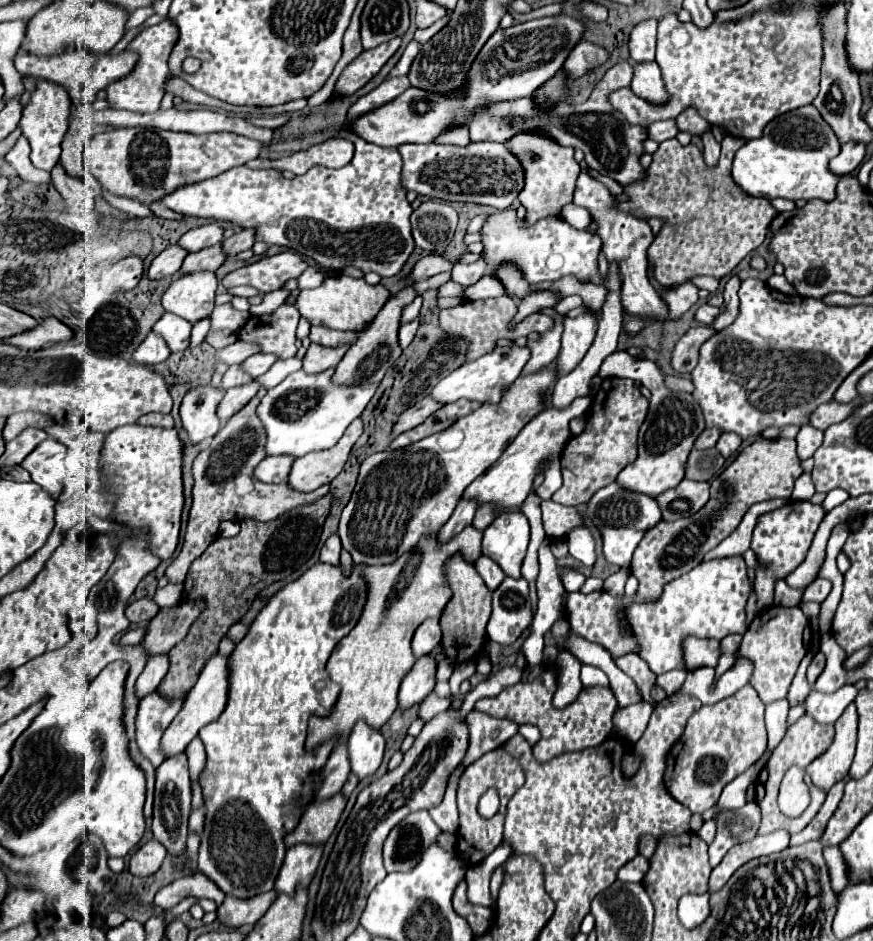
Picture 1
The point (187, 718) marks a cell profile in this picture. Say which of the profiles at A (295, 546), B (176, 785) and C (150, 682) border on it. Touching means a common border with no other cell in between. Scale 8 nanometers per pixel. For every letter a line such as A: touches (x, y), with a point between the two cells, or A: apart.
A: touches (198, 675)
B: touches (174, 755)
C: apart

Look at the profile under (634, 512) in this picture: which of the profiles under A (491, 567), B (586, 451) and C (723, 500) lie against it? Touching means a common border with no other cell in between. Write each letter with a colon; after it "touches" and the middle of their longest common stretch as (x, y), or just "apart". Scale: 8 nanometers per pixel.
A: apart
B: touches (598, 489)
C: touches (641, 541)

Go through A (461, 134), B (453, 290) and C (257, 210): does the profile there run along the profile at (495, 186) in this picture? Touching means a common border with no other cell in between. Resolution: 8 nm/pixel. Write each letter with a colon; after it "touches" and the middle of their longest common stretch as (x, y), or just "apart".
A: touches (440, 143)
B: apart
C: touches (400, 170)

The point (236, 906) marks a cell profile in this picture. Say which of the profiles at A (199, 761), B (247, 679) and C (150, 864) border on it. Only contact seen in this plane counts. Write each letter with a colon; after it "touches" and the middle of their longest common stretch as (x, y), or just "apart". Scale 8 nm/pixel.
A: apart
B: touches (250, 896)
C: apart

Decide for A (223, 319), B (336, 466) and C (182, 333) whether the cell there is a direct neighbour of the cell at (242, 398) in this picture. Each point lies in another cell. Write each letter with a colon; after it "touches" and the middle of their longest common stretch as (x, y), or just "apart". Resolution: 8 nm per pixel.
A: apart
B: apart
C: apart

